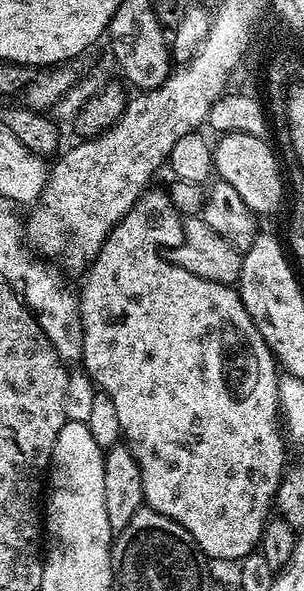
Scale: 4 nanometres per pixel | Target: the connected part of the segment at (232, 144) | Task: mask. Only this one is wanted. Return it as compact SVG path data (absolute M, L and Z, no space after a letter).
M228 131L218 136L219 144L214 144L215 171L222 182L233 185L245 205L253 209L256 216L264 217L279 207L283 199L283 179L279 176L279 163L271 152L268 140L264 137L253 137L249 133Z

